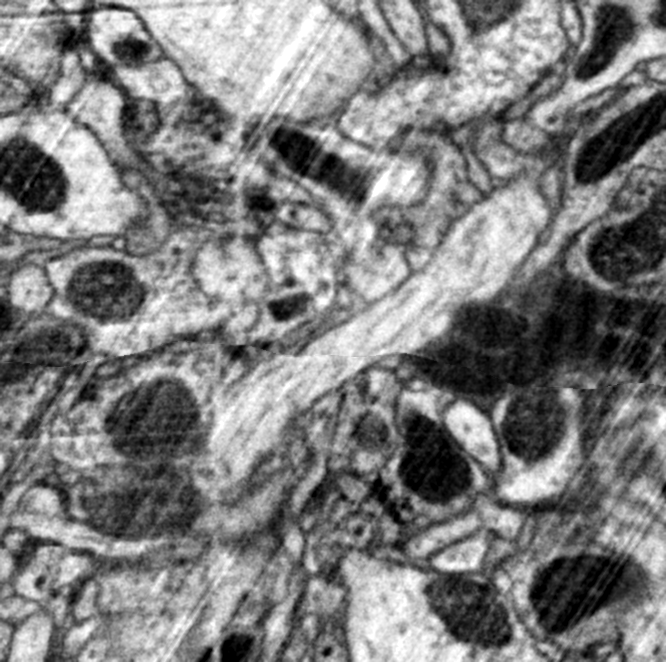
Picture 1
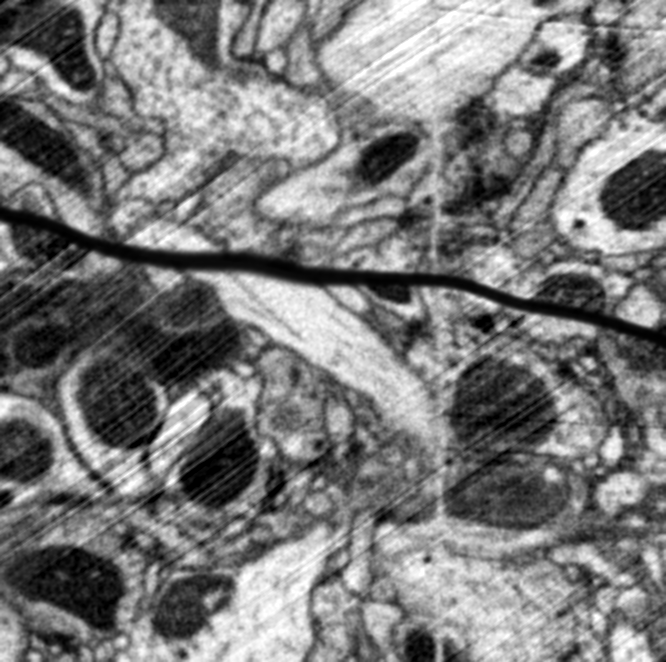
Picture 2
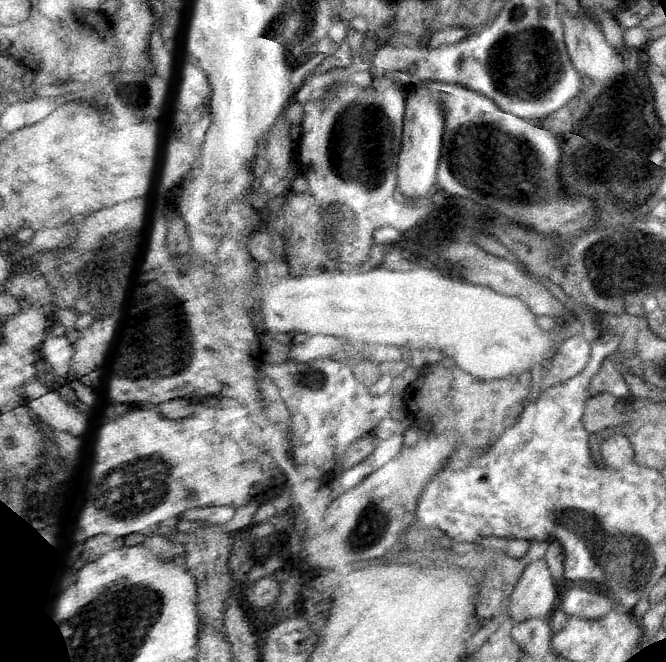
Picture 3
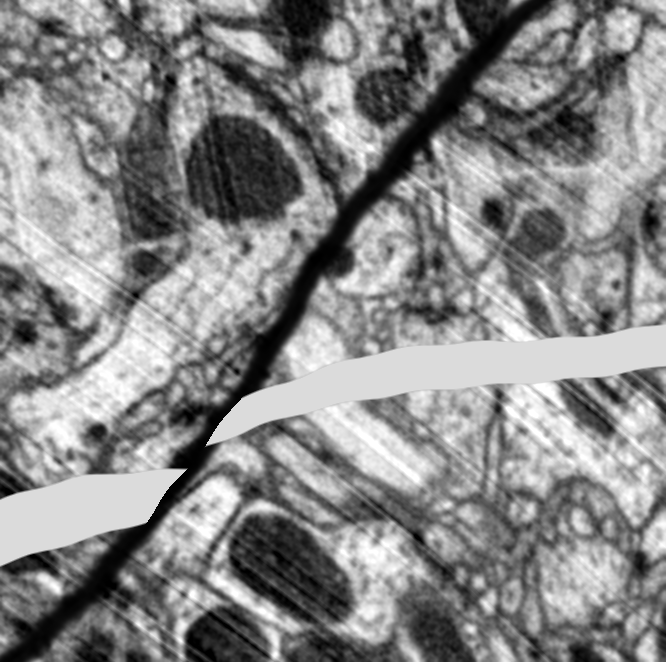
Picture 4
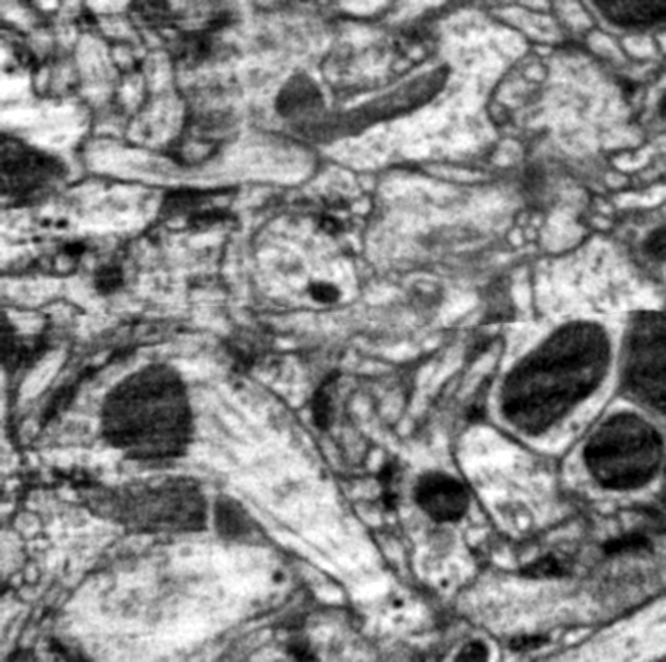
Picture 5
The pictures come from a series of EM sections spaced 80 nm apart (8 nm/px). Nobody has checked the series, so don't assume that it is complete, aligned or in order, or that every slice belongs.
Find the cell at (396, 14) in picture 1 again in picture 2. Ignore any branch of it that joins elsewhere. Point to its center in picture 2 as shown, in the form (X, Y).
(282, 17)

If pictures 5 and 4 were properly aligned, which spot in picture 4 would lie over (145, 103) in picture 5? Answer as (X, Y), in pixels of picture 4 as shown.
(516, 72)

